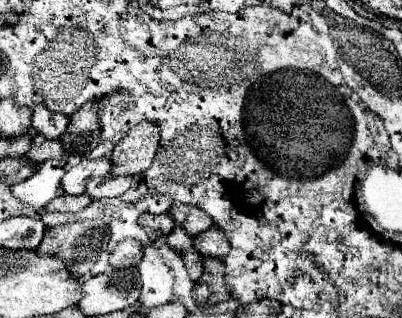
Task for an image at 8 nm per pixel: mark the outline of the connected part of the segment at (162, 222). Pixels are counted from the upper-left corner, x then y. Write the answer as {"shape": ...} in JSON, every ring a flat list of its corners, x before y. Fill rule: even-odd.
{"shape":[[144,213,144,215,140,215,138,225,146,229,146,233,148,233,148,237,150,237,152,241,170,235,170,231,176,227,176,223,174,223,174,219,170,217,170,213,160,213,160,215]]}

